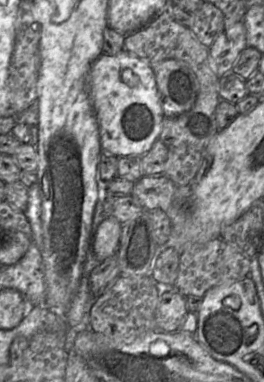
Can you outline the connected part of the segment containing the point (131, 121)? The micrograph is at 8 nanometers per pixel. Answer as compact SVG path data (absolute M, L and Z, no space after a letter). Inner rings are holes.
M125 49L115 55L102 53L91 66L88 85L90 98L99 126L102 150L116 157L142 157L146 154L159 138L164 119L152 66Z

